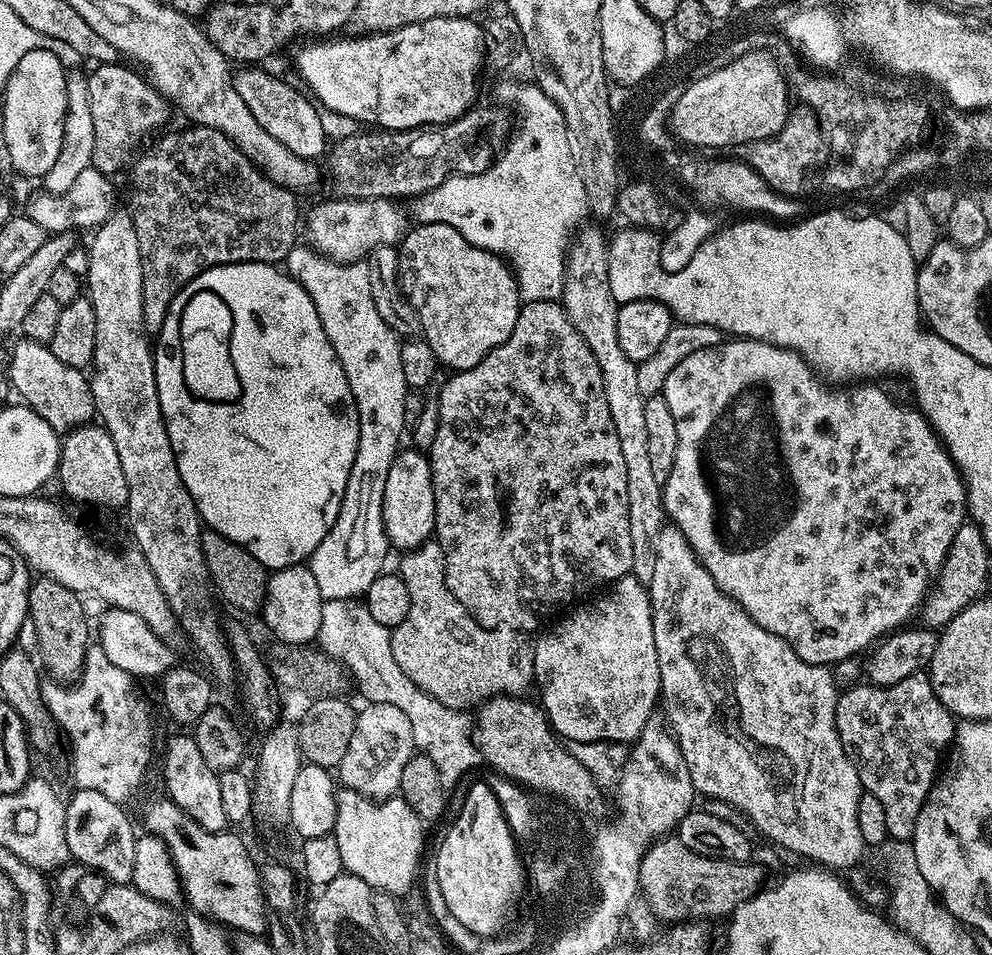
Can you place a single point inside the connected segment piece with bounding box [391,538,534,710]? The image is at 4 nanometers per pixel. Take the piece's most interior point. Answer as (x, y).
(441, 647)

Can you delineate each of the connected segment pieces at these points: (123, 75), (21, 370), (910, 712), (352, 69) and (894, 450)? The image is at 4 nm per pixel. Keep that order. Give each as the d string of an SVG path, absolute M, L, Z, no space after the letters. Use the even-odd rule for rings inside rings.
M120 62L97 63L93 67L93 72L87 73L90 114L94 118L92 166L111 178L116 176L115 172L124 163L125 165L129 163L130 157L137 151L136 143L147 132L155 133L157 131L155 128L164 120L163 114L159 112L162 100L157 95L156 87L135 67L123 68L122 65L123 63ZM128 155L130 155L129 160Z
M27 338L12 348L12 357L6 366L11 391L27 407L32 408L58 433L64 434L73 428L91 421L96 416L96 403L92 397L89 377L74 366L66 366L59 358L54 358L51 347Z
M924 672L910 674L910 678L902 678L902 682L885 688L860 683L845 687L848 689L839 693L836 729L844 752L860 776L863 791L874 794L886 810L889 837L896 842L908 842L938 776L936 756L942 755L944 747L953 743L958 724L934 694L932 682Z
M456 16L414 22L386 33L340 35L344 34L331 37L333 44L327 44L324 41L327 39L324 38L313 39L305 43L308 44L305 48L296 52L296 72L304 79L303 87L315 97L321 107L346 114L356 119L360 126L403 132L409 128L449 124L477 103L472 91L480 80L480 64L482 68L486 53L482 28L475 19Z
M743 338L729 339L727 342L719 344L717 348L697 350L694 354L690 354L690 358L682 358L682 362L678 362L678 366L674 366L674 370L670 370L670 375L666 378L666 386L662 394L666 398L666 406L670 406L670 415L674 417L674 426L678 429L678 454L674 454L674 470L670 470L670 478L662 485L664 489L664 515L676 525L678 530L682 530L682 534L688 539L694 550L696 559L706 566L706 570L710 570L710 578L714 578L714 582L718 582L720 589L734 602L738 602L742 606L742 610L746 610L746 614L750 614L750 618L754 622L758 622L758 626L770 630L770 634L785 640L796 651L798 658L802 658L802 662L832 666L841 660L848 660L860 654L856 652L862 651L861 653L863 653L877 638L883 638L903 629L911 621L908 619L915 612L921 611L930 591L930 585L939 573L941 566L944 565L944 560L948 557L948 551L958 530L966 523L968 492L964 488L964 480L956 468L956 463L952 461L950 454L944 448L943 442L937 436L936 431L932 429L932 423L920 411L895 404L882 389L875 388L876 386L872 382L852 382L847 386L833 386L817 376L797 352L792 352L789 348L779 348L761 340L745 340Z

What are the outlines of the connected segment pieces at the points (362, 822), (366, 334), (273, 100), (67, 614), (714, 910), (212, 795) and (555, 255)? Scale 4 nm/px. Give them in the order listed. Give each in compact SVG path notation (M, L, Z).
M345 787L337 791L336 805L338 814L334 835L342 854L345 873L362 878L362 882L377 892L389 892L391 896L404 898L411 890L412 883L415 880L417 883L421 871L425 825L420 816L414 814L414 810L410 810L399 795L390 796L387 800L370 800Z
M294 250L289 254L286 271L289 277L294 278L295 283L304 287L306 294L310 294L312 308L318 310L320 329L326 330L328 345L334 346L336 363L342 366L344 382L352 392L352 403L360 422L358 450L352 457L352 469L344 482L344 499L338 504L336 525L329 530L326 538L320 540L320 545L312 549L310 567L324 597L356 598L361 593L367 593L370 582L382 575L384 559L387 558L388 552L390 553L386 545L388 535L382 522L384 476L390 474L392 457L401 447L402 397L410 390L406 382L400 379L401 341L394 338L390 326L382 322L381 315L376 313L374 298L368 294L368 269L365 267L365 261L353 260L350 266L345 266L339 260L332 260L315 250L300 251Z
M240 66L232 72L234 90L238 90L242 102L250 106L250 114L258 118L258 126L262 126L266 134L278 138L278 142L282 142L286 150L294 150L294 154L302 158L316 160L323 157L326 152L326 139L322 132L321 119L318 118L319 107L299 87L291 88L286 81L279 80L260 68L263 67Z
M48 576L33 579L28 590L28 619L34 622L38 660L56 678L75 677L90 645L88 620L84 617L84 604L80 600L83 599L77 593Z
M660 838L648 845L640 857L640 890L643 903L652 910L657 921L668 920L669 925L685 922L704 922L707 916L727 917L734 909L758 893L766 884L764 868L757 862L734 862L733 860L715 860L709 856L700 856L694 850L682 846L675 838Z
M195 735L172 736L164 748L164 788L167 799L174 801L179 808L186 810L198 826L211 832L222 832L229 827L226 810L222 807L222 793L218 782L220 777L202 758L198 751Z
M504 80L497 86L496 96L499 103L514 102L518 114L519 127L509 135L502 156L478 174L448 176L438 187L415 197L410 214L417 223L453 226L474 247L508 259L521 301L540 300L547 293L544 291L563 287L567 247L580 218L589 215L585 187L561 108L535 82L519 84L516 80Z

